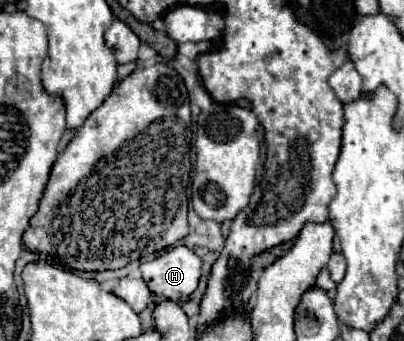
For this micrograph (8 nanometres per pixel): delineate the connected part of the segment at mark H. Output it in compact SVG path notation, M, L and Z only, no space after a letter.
M177 245L153 261L143 263L141 275L155 295L183 303L197 289L201 259L191 249Z

